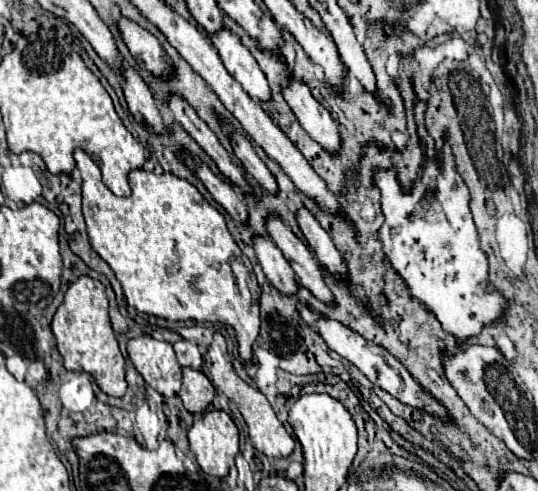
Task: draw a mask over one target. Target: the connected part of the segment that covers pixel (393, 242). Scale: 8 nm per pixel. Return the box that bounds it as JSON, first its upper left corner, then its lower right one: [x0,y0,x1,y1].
[373,100,505,342]

